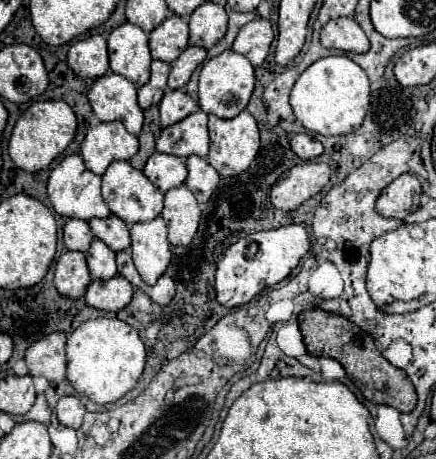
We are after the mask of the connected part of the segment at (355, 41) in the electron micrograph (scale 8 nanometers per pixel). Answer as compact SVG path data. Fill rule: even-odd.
M338 17L328 21L322 27L320 43L326 49L352 51L352 53L366 53L370 49L368 37L360 29L360 25L356 25L356 21L350 17Z

